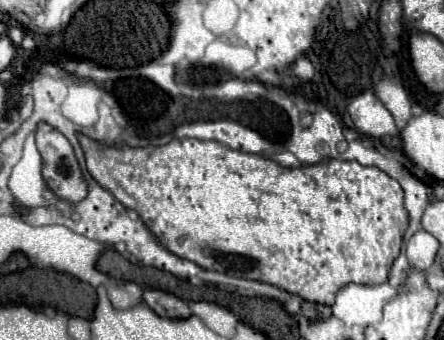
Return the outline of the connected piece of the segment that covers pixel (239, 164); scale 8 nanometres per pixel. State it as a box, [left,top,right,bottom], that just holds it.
[79,134,409,306]

